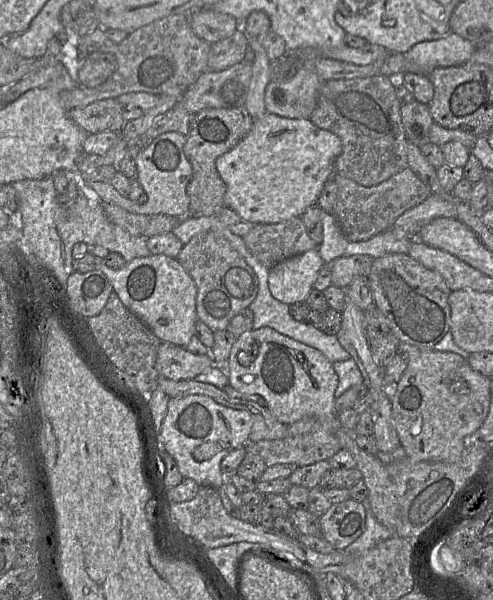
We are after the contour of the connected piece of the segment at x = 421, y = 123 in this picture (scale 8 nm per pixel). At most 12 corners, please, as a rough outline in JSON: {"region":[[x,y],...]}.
{"region":[[402,104],[408,142],[420,148],[430,142],[434,120],[426,104]]}

